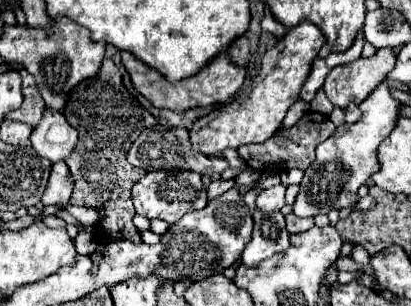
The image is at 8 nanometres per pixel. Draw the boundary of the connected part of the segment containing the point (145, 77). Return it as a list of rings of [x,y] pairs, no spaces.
[[[122,51],[122,65],[130,73],[132,85],[136,87],[138,93],[142,93],[154,107],[172,109],[172,111],[186,111],[192,107],[224,103],[242,87],[242,83],[246,79],[246,67],[232,63],[226,51],[220,53],[216,59],[212,59],[208,65],[204,65],[204,69],[200,69],[200,73],[196,73],[194,77],[188,77],[184,81],[172,81],[172,83],[162,73],[156,73],[156,69],[148,67],[140,59],[132,57],[132,53],[128,53],[128,51]]]

